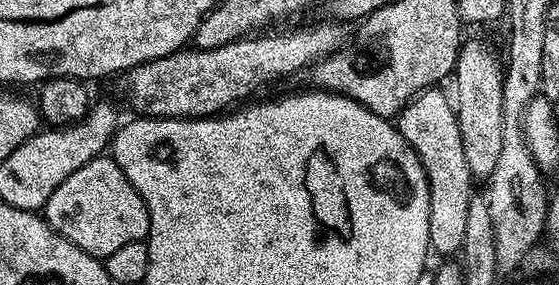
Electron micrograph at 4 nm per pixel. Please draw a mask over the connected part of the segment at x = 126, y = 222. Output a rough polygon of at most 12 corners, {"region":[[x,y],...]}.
{"region":[[107,154],[53,190],[54,232],[100,258],[151,217]]}

